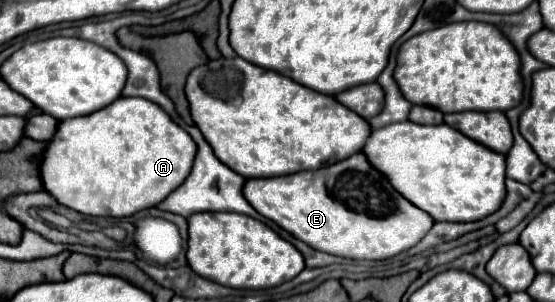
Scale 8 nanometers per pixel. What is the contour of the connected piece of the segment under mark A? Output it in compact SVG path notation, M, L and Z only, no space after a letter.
M117 98L109 106L69 120L61 120L57 134L49 140L39 174L43 188L63 206L85 216L133 216L139 210L157 206L165 200L189 174L195 160L195 142L179 128L157 104L145 98Z

